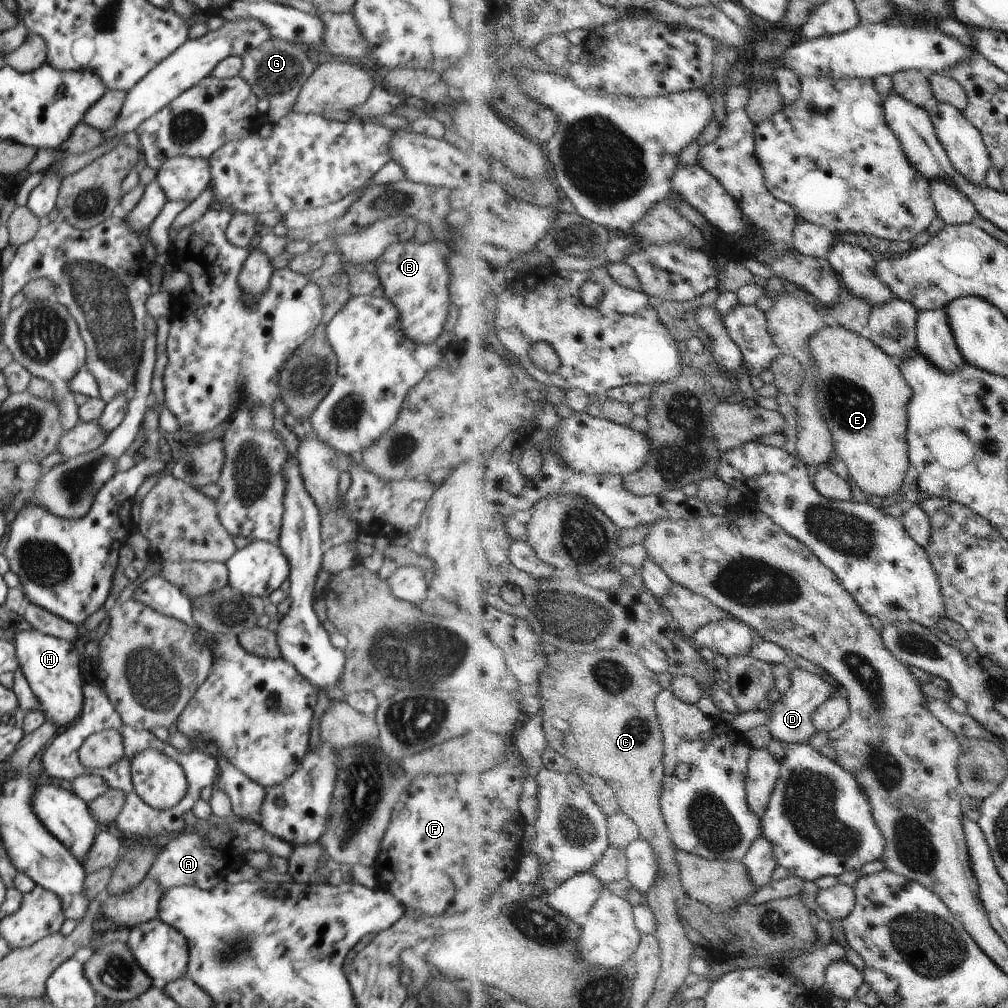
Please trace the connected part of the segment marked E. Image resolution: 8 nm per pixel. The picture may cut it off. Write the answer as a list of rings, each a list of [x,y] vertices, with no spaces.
[[[832,321],[827,328],[813,336],[808,349],[812,350],[817,363],[817,392],[821,412],[829,421],[834,440],[838,440],[836,454],[843,459],[852,479],[862,491],[882,497],[897,494],[903,488],[912,466],[909,456],[909,405],[914,399],[913,386],[902,373],[901,360],[886,353],[871,339]]]

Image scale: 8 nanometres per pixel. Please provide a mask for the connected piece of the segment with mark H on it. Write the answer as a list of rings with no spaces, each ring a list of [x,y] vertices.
[[[33,628],[20,630],[14,637],[15,654],[19,660],[19,668],[26,681],[31,685],[34,695],[39,699],[45,719],[55,723],[61,730],[76,721],[83,708],[82,665],[78,650],[65,639],[40,633]]]

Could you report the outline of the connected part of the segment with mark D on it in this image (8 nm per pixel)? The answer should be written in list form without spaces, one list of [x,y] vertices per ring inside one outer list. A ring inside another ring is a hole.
[[[791,666],[790,673],[792,681],[790,689],[782,694],[782,698],[775,704],[771,705],[767,700],[762,702],[760,709],[771,712],[771,718],[766,725],[770,728],[774,739],[779,739],[790,745],[794,743],[807,744],[818,732],[813,724],[818,708],[833,698],[834,691],[844,690],[844,686],[830,674],[820,676],[810,670],[802,670],[793,666]]]

